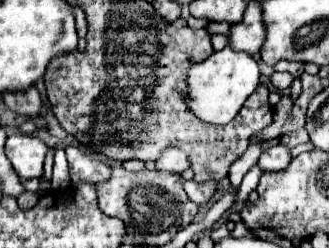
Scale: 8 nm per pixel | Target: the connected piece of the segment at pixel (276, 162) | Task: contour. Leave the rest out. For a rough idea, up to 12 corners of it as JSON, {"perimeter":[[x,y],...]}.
{"perimeter":[[280,145],[266,149],[258,165],[264,171],[286,169],[290,149]]}

